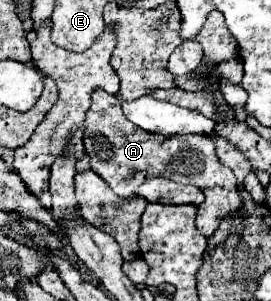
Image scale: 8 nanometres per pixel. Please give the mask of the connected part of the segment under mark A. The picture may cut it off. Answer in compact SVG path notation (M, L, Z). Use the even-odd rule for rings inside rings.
M104 90L92 94L92 106L84 120L84 148L90 156L92 170L102 176L118 196L130 196L148 178L164 176L180 184L198 186L206 200L198 206L196 226L208 238L216 232L220 220L228 210L240 208L238 180L230 168L226 168L214 150L214 142L206 134L176 134L162 136L146 132L132 122L122 112L120 100Z

